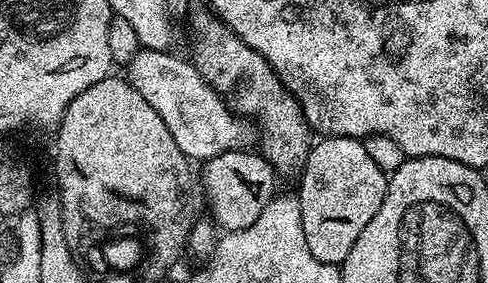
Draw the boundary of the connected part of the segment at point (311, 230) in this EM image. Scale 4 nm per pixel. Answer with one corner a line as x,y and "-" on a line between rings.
334,135
313,142
304,172
298,177
298,198
302,209
302,233
306,233
306,245
310,245
310,253
314,253
318,261
337,265
344,262
350,249
354,249
354,241
358,241
362,229
366,229
366,225
374,221
374,213
382,209
388,181
389,176
378,169
378,165
374,165
374,160
370,158
370,153
366,153
361,140
352,139
348,135

